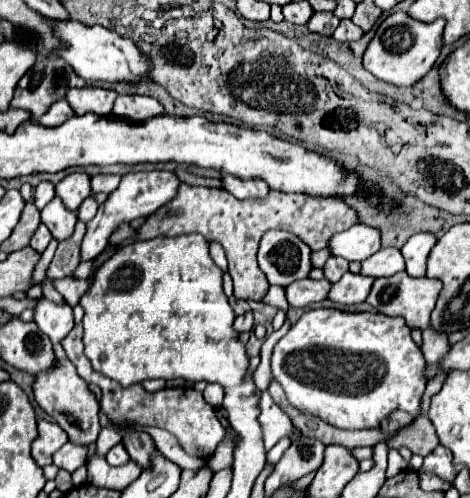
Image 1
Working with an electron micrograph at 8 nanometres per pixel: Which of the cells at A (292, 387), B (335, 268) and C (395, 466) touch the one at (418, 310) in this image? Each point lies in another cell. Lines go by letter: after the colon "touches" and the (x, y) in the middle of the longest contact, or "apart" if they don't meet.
A: touches (396, 315)
B: apart
C: apart

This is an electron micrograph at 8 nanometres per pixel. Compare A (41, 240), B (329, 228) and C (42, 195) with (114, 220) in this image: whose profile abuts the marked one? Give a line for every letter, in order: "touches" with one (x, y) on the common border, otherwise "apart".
A: apart
B: touches (166, 202)
C: apart

